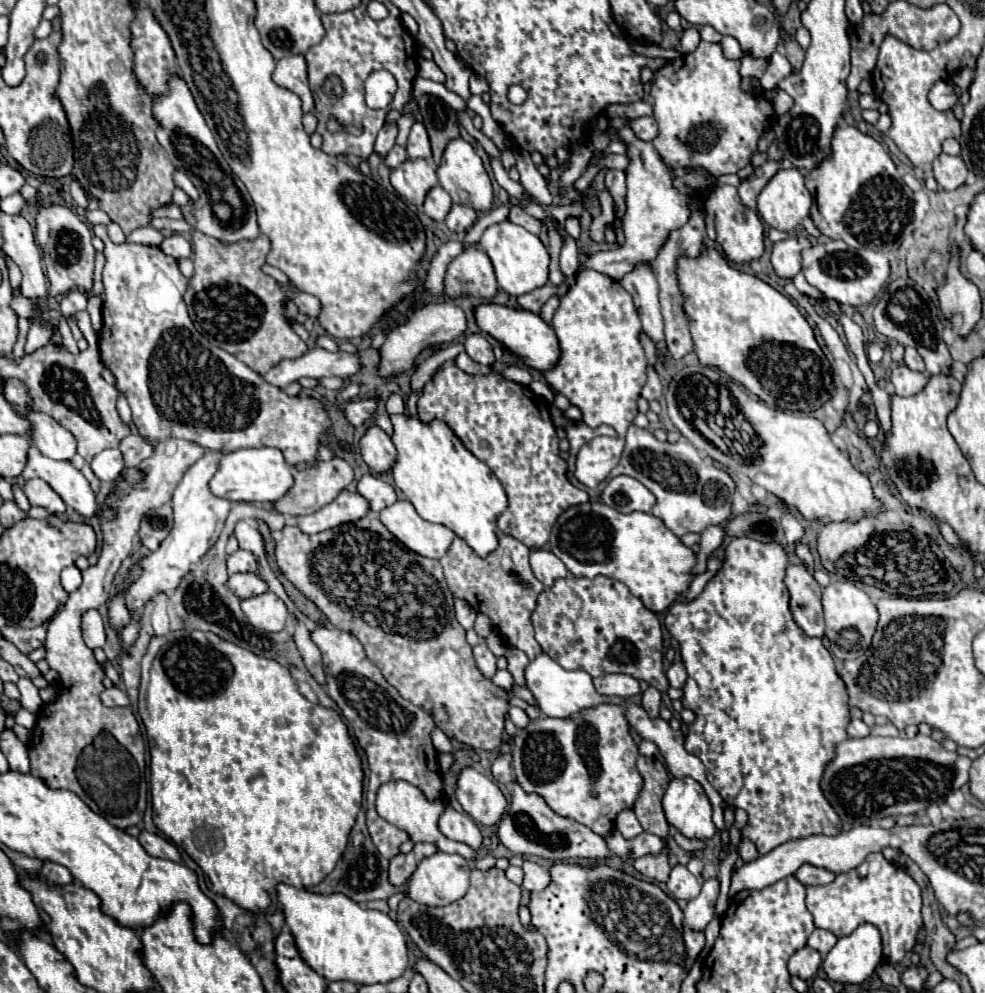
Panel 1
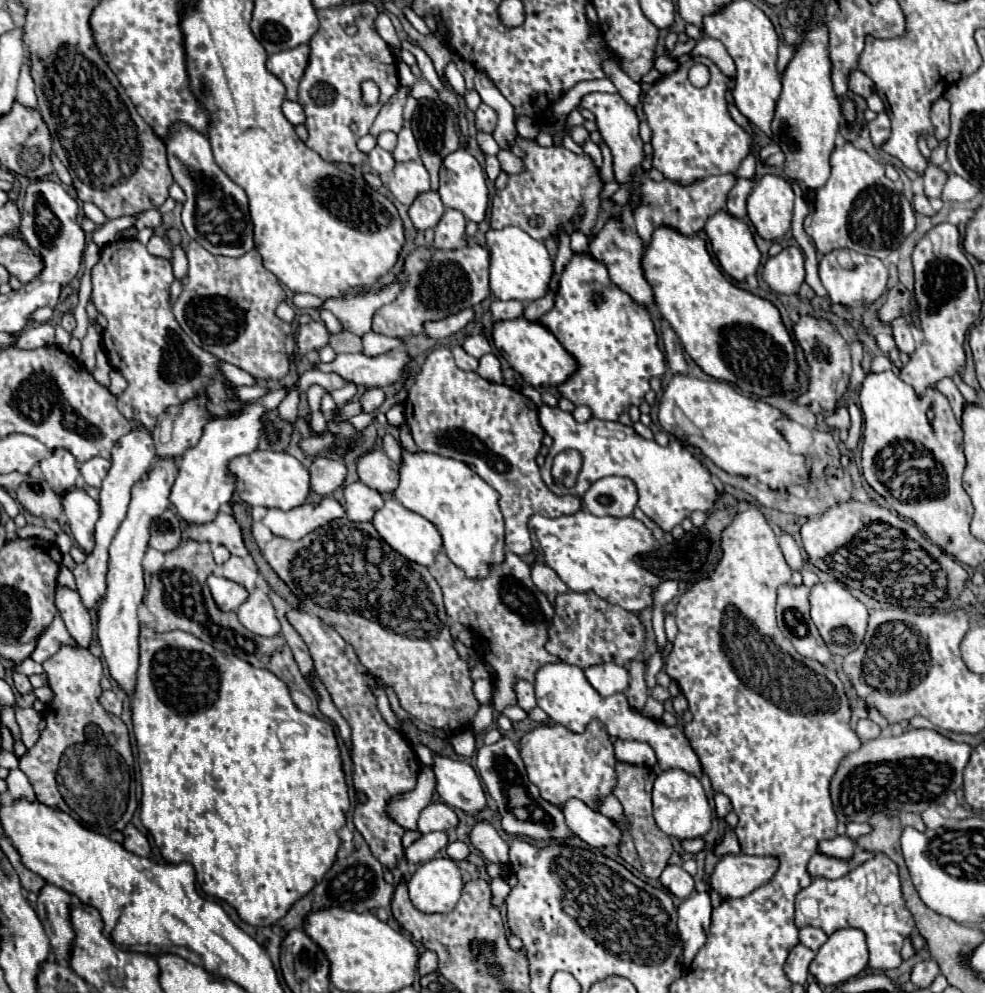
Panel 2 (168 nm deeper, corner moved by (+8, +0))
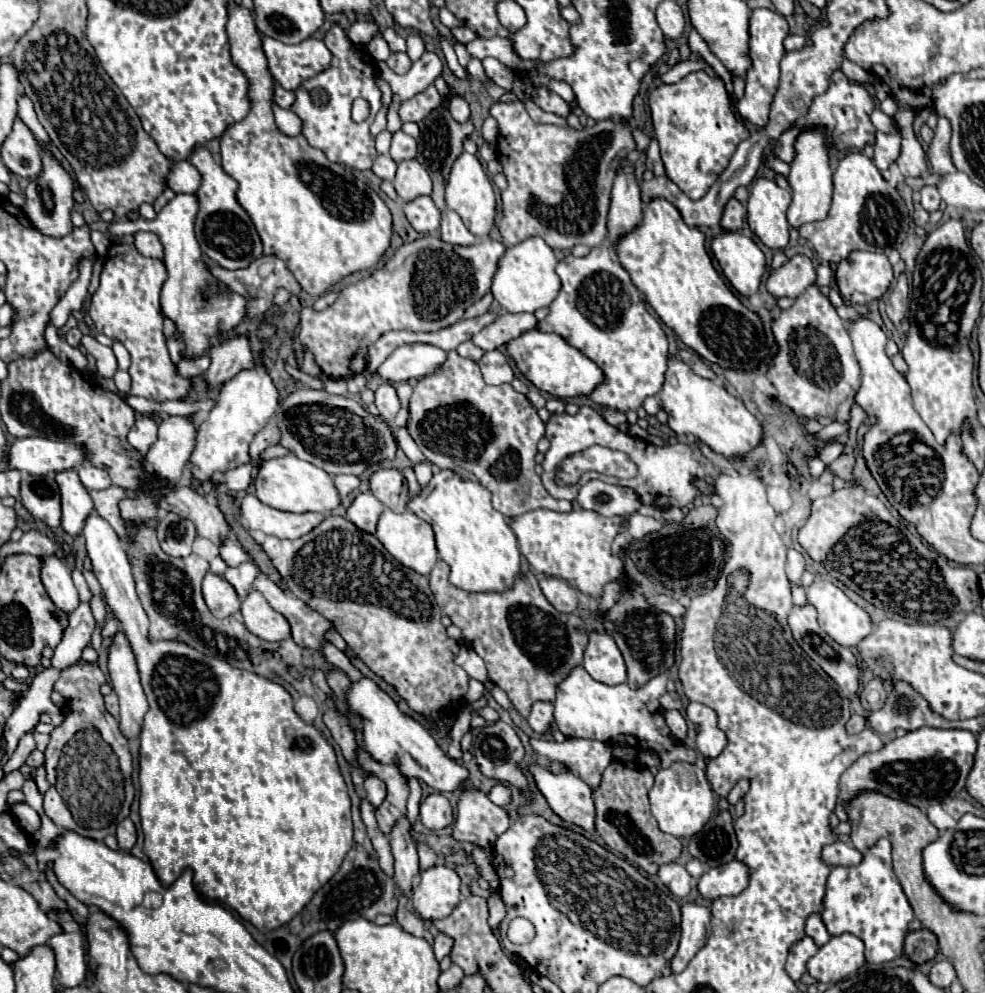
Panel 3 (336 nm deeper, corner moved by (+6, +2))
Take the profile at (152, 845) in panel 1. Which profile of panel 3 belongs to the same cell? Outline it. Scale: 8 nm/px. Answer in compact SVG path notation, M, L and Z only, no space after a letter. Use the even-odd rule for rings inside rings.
M125 818L117 826L117 840L119 840L119 850L123 850L123 852L129 852L135 846L137 830L135 830L135 824L131 822L131 818Z

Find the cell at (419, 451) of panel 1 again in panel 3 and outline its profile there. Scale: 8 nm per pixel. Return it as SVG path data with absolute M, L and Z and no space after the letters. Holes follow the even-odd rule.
M437 470L417 496L411 496L407 508L429 522L435 530L439 556L451 566L449 582L469 592L507 590L521 572L517 538L505 516L491 504L491 492L471 480L463 480L453 470Z

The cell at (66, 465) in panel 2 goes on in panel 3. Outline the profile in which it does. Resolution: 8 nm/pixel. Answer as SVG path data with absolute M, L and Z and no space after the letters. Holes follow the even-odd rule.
M73 468L57 472L55 480L61 490L61 506L63 506L61 526L67 534L81 534L85 518L93 512L93 500Z

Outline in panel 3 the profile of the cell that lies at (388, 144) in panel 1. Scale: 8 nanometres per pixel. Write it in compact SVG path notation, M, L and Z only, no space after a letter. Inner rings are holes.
M425 52L407 74L399 76L393 70L389 70L389 66L385 62L375 62L381 78L385 82L389 82L393 98L391 104L387 108L387 130L389 132L397 132L401 130L403 122L399 118L399 108L405 100L413 98L417 92L425 90L427 86L431 86L435 82L435 78L441 76L441 68L443 68L443 60L435 54L435 52Z

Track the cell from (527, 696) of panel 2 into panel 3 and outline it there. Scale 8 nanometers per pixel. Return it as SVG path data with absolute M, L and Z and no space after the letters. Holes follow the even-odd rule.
M537 702L533 704L527 722L531 724L531 728L539 734L547 734L549 732L549 724L553 722L553 704L551 702Z

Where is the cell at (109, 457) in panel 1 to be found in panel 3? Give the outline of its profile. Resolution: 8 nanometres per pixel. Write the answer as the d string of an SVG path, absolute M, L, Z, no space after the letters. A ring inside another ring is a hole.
M83 464L79 470L77 470L83 486L87 490L105 490L111 486L111 480L109 480L109 474L103 470L103 468L95 468L91 464Z

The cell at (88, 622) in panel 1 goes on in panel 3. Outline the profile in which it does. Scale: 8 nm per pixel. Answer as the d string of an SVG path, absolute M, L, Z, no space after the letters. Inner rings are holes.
M45 558L43 568L41 568L41 580L43 580L43 586L49 594L49 598L53 600L53 604L57 608L71 614L79 606L81 600L79 600L77 588L73 586L71 572L67 570L67 566L61 560Z

